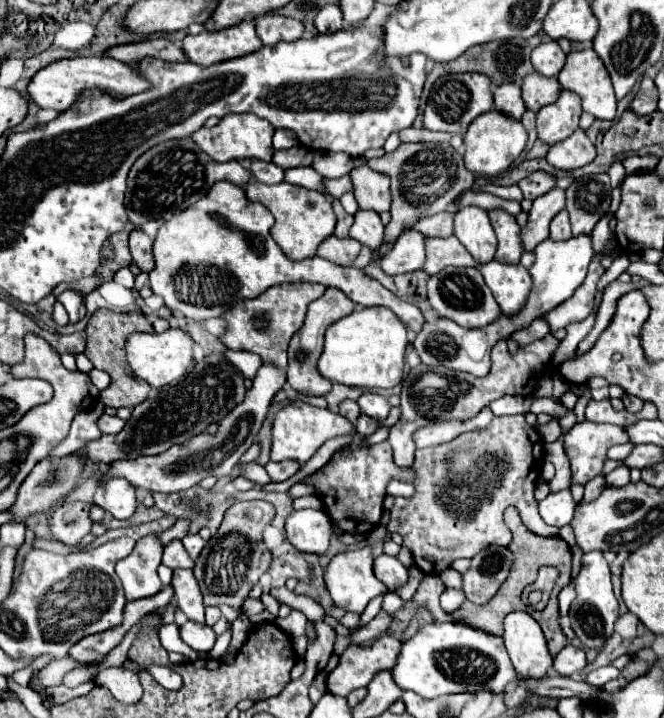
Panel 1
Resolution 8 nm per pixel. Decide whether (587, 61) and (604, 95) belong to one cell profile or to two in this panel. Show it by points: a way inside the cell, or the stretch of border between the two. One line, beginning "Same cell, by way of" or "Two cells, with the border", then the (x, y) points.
Same cell, by way of (592, 80)

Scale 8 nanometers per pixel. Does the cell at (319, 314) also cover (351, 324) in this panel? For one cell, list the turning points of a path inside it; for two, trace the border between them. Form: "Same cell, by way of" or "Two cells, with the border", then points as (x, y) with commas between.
Two cells, with the border (333, 384), (331, 381), (324, 379), (318, 373), (318, 368), (316, 367), (319, 356), (323, 351), (325, 332), (332, 323), (353, 313), (358, 307)

